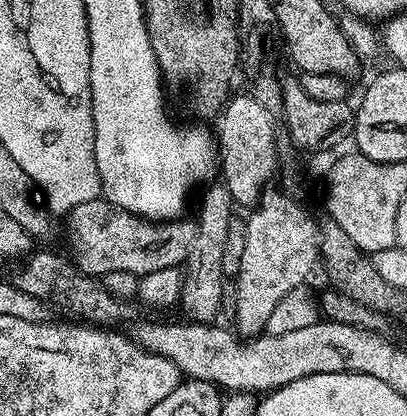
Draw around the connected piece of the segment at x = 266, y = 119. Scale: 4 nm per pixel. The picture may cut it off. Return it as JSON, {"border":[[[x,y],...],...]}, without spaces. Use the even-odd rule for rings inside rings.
{"border":[[[250,94],[234,95],[225,104],[216,121],[215,140],[219,145],[219,176],[225,189],[231,194],[234,205],[256,205],[269,174],[279,158],[277,136],[279,133],[275,117],[264,109],[263,105]],[[218,123],[218,124],[217,124]],[[222,176],[222,177],[221,177]]]}

